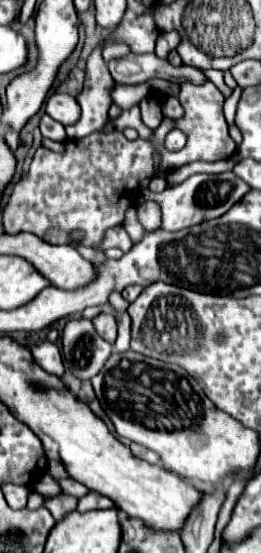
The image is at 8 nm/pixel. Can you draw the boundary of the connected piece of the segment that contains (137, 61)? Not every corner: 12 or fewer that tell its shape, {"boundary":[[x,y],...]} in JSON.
{"boundary":[[155,53],[111,59],[111,77],[127,85],[161,77],[205,81],[201,69],[173,67]]}

